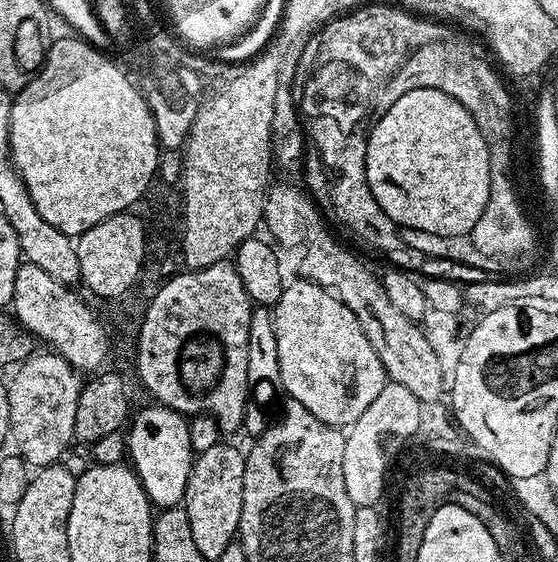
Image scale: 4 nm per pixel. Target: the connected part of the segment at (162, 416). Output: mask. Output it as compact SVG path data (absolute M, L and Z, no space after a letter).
M151 405L145 410L138 411L137 414L135 411L127 427L127 457L153 507L178 506L183 503L194 461L190 444L189 419L177 410L171 410L169 406Z

